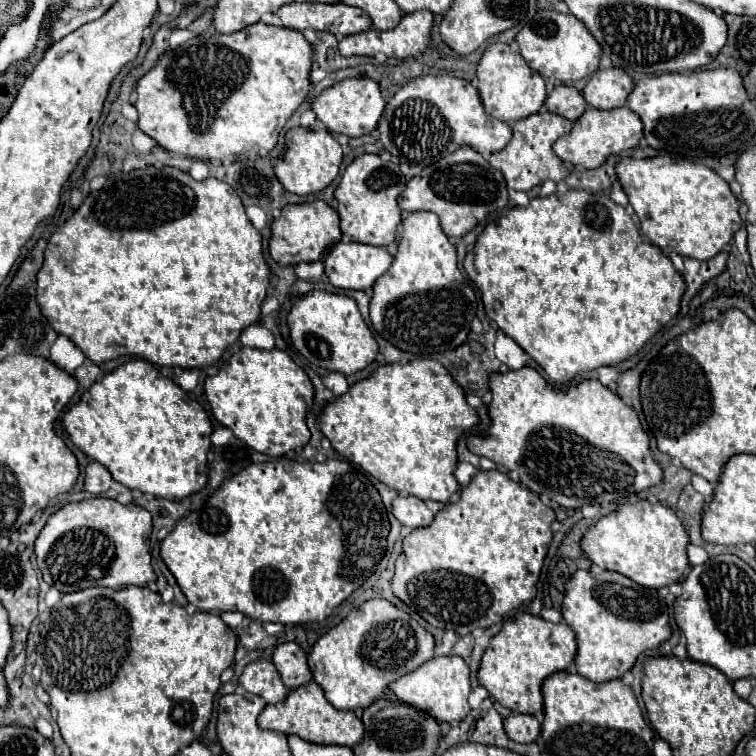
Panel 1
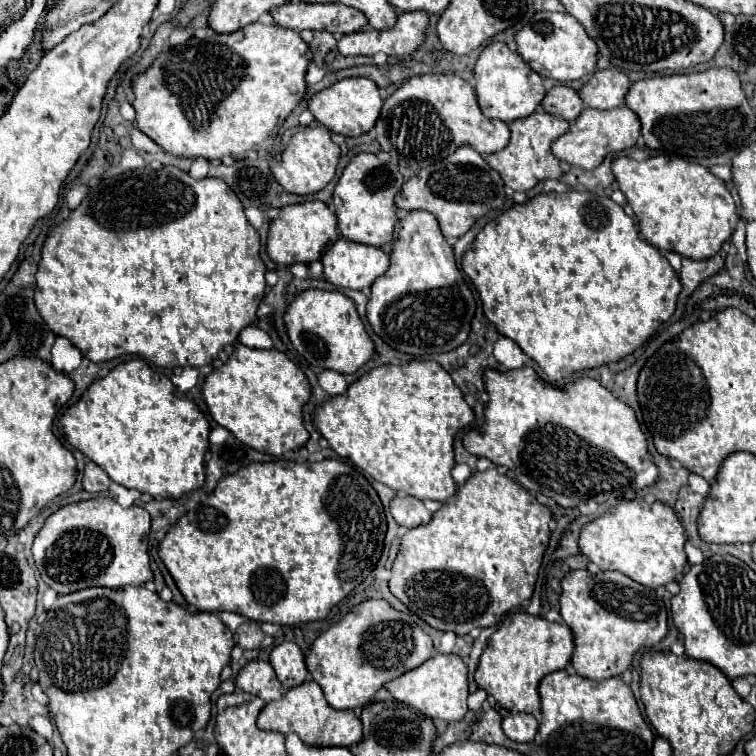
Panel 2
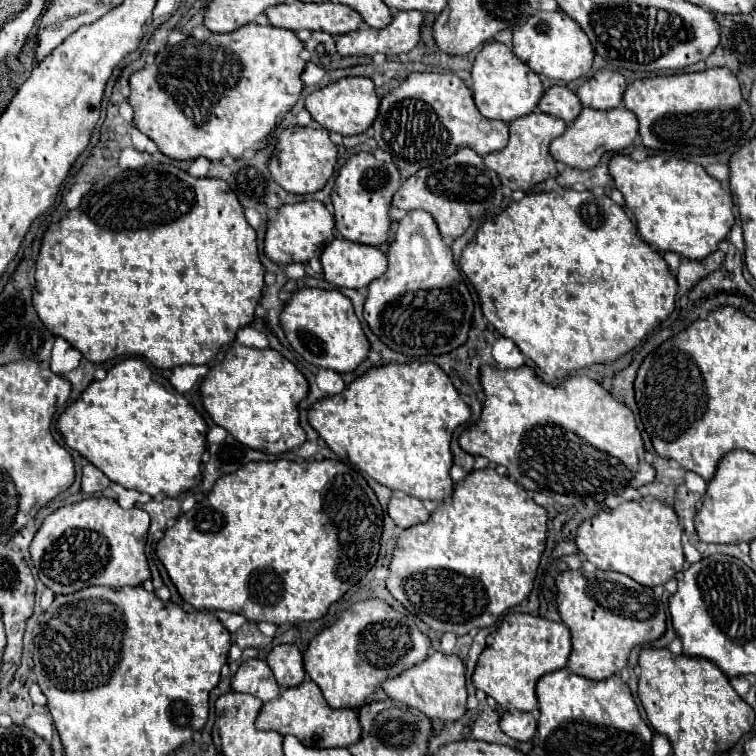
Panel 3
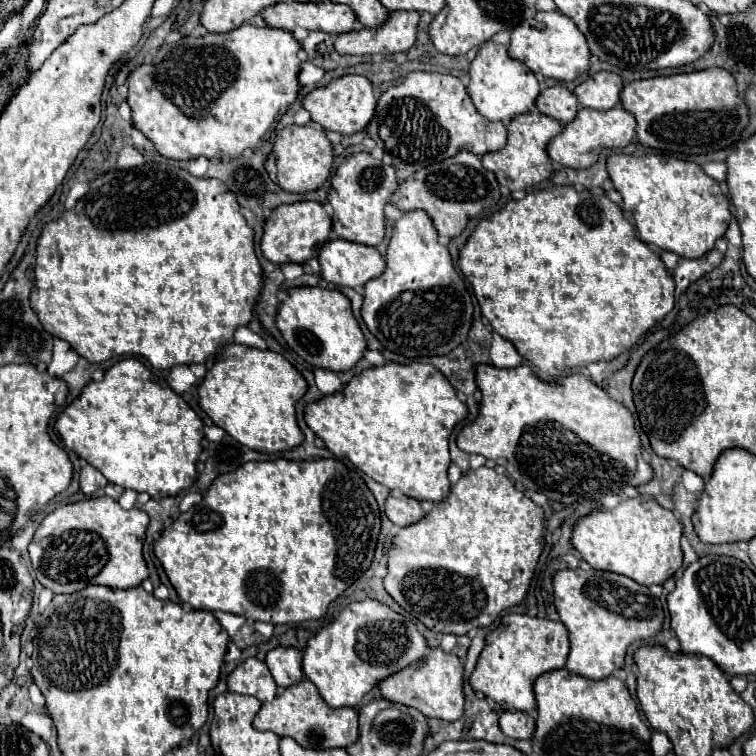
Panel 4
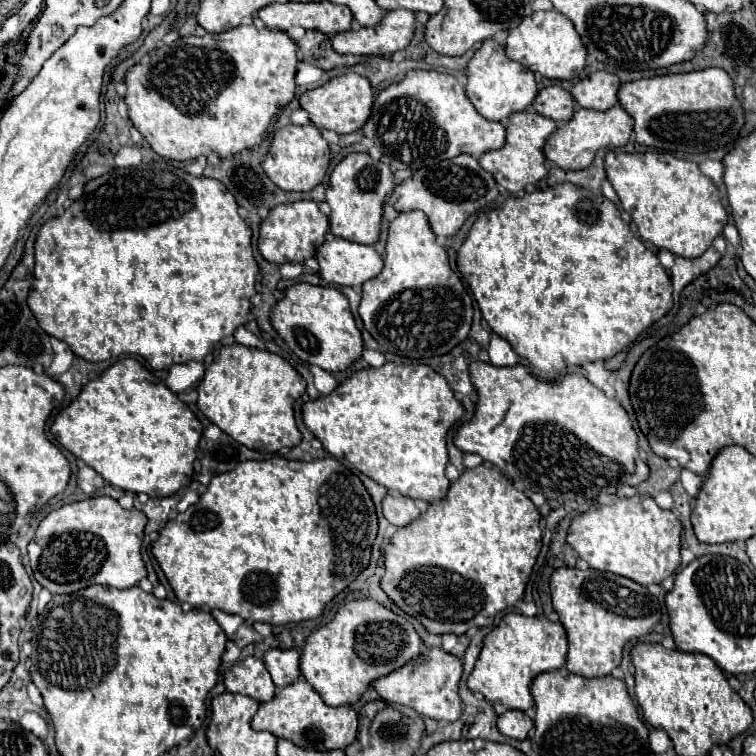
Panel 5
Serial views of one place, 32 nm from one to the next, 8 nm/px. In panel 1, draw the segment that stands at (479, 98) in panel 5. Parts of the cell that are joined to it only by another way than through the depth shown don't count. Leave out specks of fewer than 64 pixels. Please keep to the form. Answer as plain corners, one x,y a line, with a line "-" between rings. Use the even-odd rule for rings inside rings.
502,42
490,44
484,50
476,66
476,76
478,76
478,94
486,114
508,124
522,120
530,114
536,114
542,108
542,102
548,94
544,78
538,72
532,72
526,60
518,52
512,52
508,44
502,44

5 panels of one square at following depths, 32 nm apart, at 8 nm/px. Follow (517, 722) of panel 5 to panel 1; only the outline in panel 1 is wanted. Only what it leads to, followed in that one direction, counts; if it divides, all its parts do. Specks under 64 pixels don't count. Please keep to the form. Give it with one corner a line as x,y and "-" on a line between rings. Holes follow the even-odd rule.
510,714
504,720
504,730
514,742
534,742
540,732
540,722
530,714

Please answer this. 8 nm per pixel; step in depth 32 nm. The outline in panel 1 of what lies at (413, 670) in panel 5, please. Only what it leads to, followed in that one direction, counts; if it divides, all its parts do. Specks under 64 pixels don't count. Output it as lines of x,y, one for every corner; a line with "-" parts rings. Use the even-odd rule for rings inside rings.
434,656
414,672
404,674
400,680
392,682
388,688
400,702
414,706
442,722
460,722
470,712
470,668
460,656

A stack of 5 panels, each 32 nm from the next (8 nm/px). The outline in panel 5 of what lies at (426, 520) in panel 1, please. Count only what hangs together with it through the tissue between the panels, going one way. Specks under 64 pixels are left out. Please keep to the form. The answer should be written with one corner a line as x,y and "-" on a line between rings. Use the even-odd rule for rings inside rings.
386,496
382,500
382,514
384,518
394,524
394,526
406,526
412,520
416,520
416,516
420,516
420,510
416,508
412,498
404,498
404,496

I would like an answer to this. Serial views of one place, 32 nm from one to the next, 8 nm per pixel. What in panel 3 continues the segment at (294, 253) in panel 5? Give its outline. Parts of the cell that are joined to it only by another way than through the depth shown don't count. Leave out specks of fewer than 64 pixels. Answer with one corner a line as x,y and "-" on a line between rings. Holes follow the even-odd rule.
298,202
280,206
276,216
266,224
264,236
264,254
276,264
292,264
292,262
308,262
318,256
320,246
330,244
334,240
334,216
326,210
322,202

